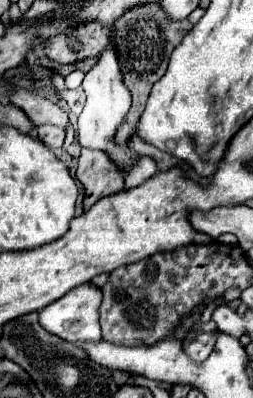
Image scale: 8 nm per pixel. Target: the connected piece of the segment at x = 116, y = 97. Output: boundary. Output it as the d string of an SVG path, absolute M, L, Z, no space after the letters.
M108 38L106 50L102 50L102 54L96 60L96 64L86 74L86 78L82 82L82 88L86 92L86 106L84 106L82 114L78 116L78 138L80 138L80 144L86 146L86 148L98 148L98 150L108 152L110 158L124 172L128 172L132 168L132 164L136 162L138 154L132 156L130 148L114 144L114 134L116 134L120 122L130 112L130 90L126 90L126 86L122 84L122 70L120 70L118 50L116 50L112 38Z

